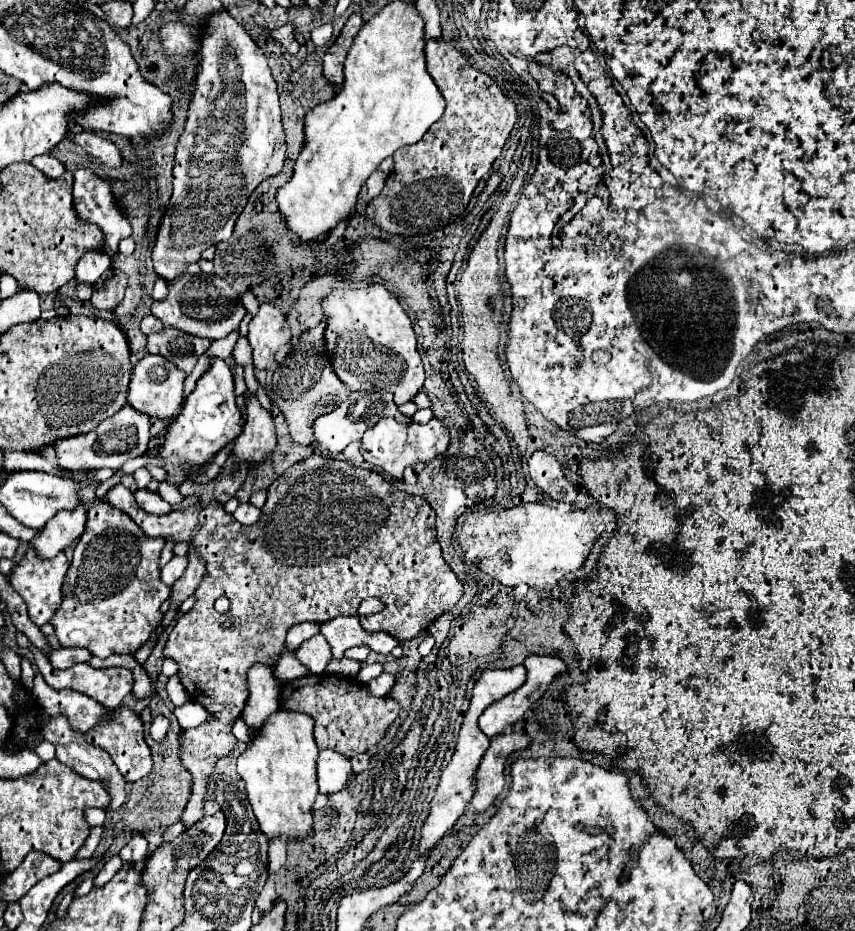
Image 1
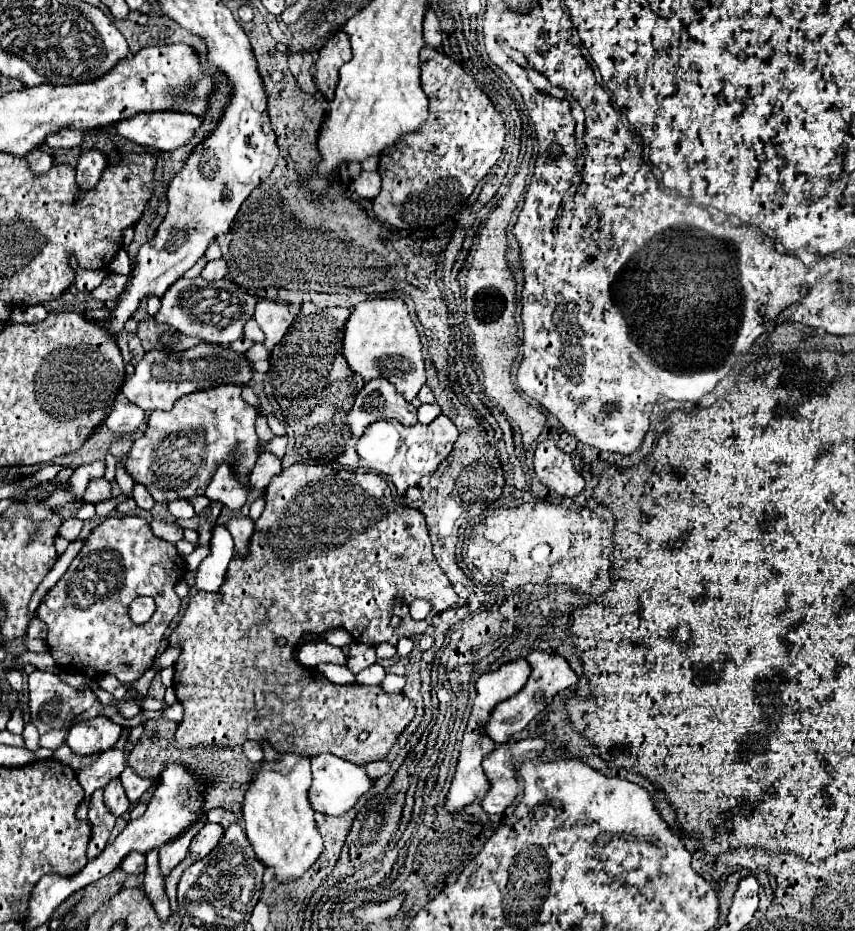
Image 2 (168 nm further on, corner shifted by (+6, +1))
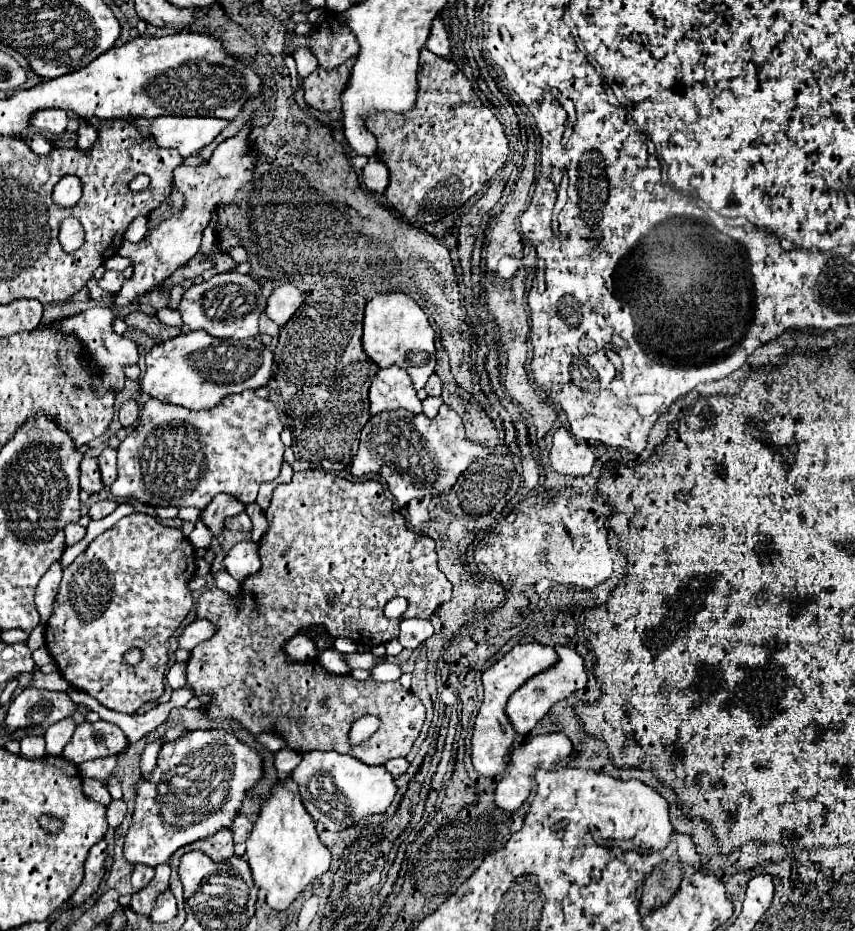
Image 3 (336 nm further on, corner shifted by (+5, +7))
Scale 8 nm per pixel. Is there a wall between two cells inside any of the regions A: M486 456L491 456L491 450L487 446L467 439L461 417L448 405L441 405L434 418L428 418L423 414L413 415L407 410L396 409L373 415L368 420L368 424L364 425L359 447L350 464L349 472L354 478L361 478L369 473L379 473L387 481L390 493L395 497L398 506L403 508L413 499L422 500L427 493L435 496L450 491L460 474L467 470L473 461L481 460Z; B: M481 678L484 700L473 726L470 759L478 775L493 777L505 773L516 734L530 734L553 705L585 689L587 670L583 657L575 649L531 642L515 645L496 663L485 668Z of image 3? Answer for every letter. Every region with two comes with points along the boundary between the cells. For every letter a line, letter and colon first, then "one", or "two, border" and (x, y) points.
A: one
B: two, border (554, 646), (555, 662), (545, 671), (530, 676), (507, 699), (504, 712), (516, 733)

